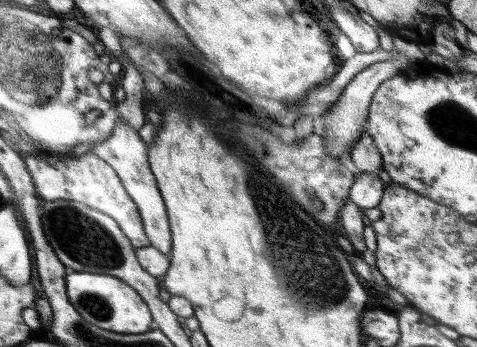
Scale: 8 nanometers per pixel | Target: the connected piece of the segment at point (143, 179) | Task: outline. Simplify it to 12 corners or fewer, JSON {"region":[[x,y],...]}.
{"region":[[116,120],[90,152],[117,171],[151,246],[169,253],[169,217],[147,143]]}

